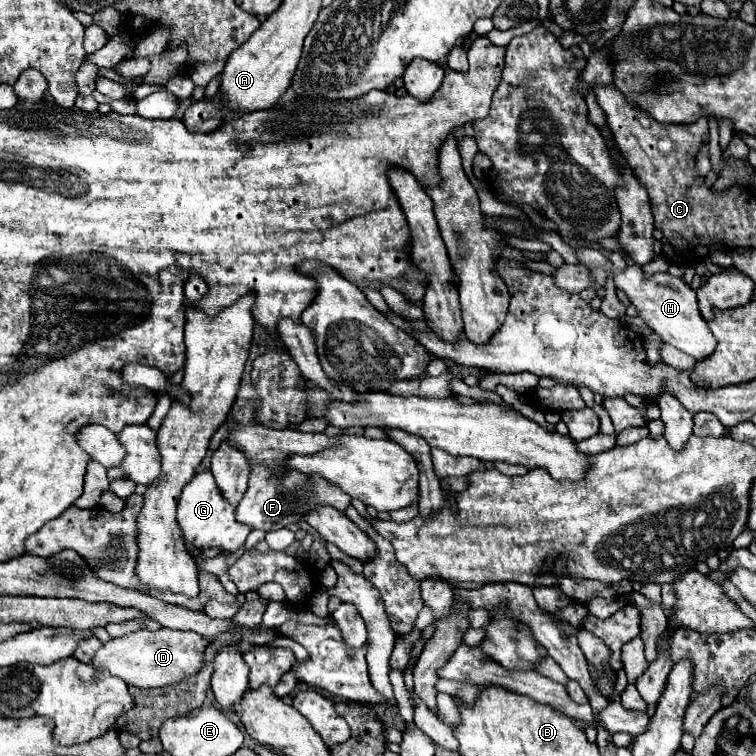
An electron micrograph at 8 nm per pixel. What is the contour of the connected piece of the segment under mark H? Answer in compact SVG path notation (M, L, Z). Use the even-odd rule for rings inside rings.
M575 246L575 254L579 258L579 262L583 266L587 266L589 270L593 268L603 268L607 272L607 276L613 280L617 290L623 290L627 294L627 298L631 300L631 304L637 308L639 318L643 318L643 322L653 330L653 334L657 334L663 342L687 352L693 358L701 358L701 356L709 356L715 348L715 338L707 326L707 322L703 320L699 306L697 306L697 296L695 292L683 282L683 278L675 278L671 274L651 274L645 278L643 268L633 264L627 266L623 272L613 272L613 264L609 260L609 256L593 246Z

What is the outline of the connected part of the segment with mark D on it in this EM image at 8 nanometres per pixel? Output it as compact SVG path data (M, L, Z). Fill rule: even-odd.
M171 628L151 630L137 630L135 634L127 634L121 638L111 638L105 642L91 660L91 668L95 674L107 670L111 676L119 676L127 686L135 688L155 688L179 682L199 668L199 660L203 660L203 648L207 646L209 638L203 638L195 632L181 632Z

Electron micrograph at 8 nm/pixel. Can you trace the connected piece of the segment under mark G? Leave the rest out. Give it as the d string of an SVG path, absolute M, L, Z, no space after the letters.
M211 472L195 474L193 480L183 488L183 494L177 504L177 524L183 532L185 548L219 548L221 552L235 552L245 544L245 538L249 536L251 528L245 524L239 524L235 520L235 506L227 504L221 498L221 492L213 480Z

